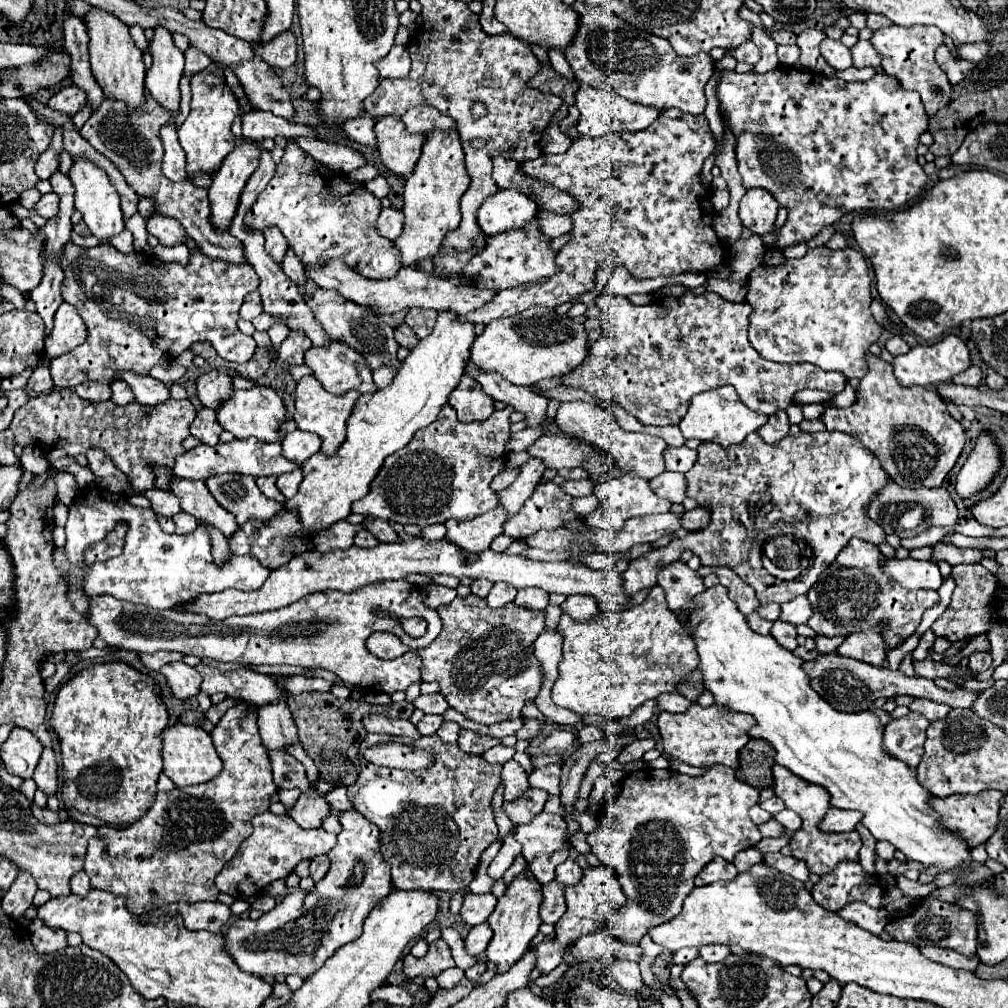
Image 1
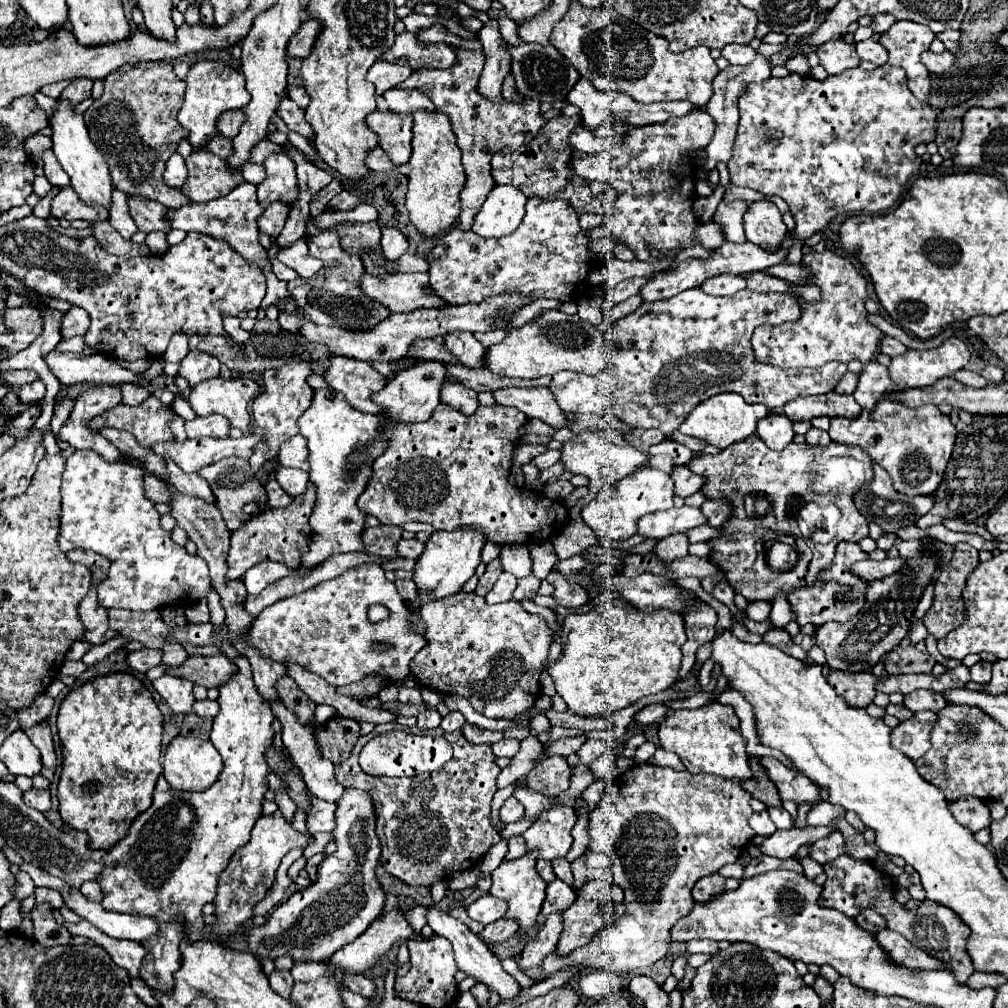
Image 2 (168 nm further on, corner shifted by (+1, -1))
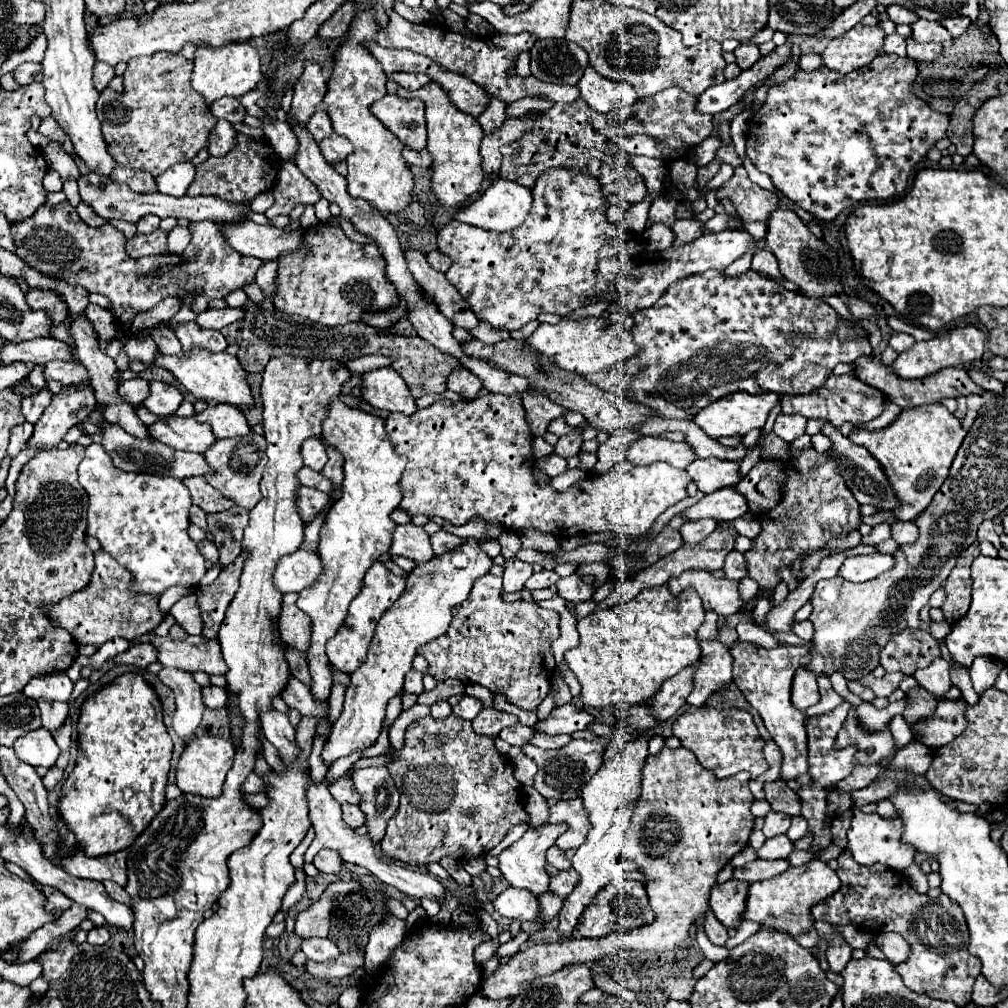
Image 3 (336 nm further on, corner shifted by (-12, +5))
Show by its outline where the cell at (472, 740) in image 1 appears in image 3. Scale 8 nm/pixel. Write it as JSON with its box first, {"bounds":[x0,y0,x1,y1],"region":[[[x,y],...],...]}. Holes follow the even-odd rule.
{"bounds":[472,710,518,736],"region":[[[482,710],[474,720],[472,726],[478,734],[486,734],[486,736],[498,736],[500,730],[514,726],[518,722],[518,718],[514,714],[508,712],[500,712],[500,710]]]}

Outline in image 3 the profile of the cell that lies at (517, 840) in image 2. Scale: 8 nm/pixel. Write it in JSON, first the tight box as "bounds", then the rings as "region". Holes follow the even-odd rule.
{"bounds":[524,786,550,828],"region":[[[532,786],[524,788],[524,808],[526,808],[528,816],[530,816],[530,820],[528,820],[530,828],[540,828],[540,826],[546,824],[548,814],[550,814],[550,806],[548,806],[548,802],[536,792],[536,788],[532,788]]]}

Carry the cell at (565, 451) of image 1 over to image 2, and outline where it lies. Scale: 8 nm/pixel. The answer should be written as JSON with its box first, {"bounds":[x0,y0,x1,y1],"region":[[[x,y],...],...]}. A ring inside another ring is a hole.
{"bounds":[561,430,649,504],"region":[[[601,430],[601,432],[581,432],[561,448],[561,460],[563,460],[565,470],[571,474],[582,474],[589,478],[589,496],[581,500],[587,504],[597,496],[605,484],[613,484],[629,474],[633,474],[637,468],[645,466],[649,462],[649,454],[637,452],[633,446],[627,444],[627,440],[621,436],[621,432],[615,430]]]}

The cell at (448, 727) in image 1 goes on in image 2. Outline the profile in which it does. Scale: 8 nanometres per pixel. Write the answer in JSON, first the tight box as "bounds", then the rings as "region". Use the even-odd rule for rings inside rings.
{"bounds":[441,712,465,732],"region":[[[449,712],[449,714],[441,720],[441,728],[443,728],[445,732],[459,730],[463,724],[465,724],[465,718],[463,718],[461,712]]]}

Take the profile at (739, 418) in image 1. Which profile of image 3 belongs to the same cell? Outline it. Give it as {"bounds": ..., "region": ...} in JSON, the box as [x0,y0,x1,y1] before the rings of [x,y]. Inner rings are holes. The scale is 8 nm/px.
{"bounds":[694,392,780,438],"region":[[[734,392],[728,394],[726,398],[720,398],[712,402],[710,406],[702,408],[696,416],[694,422],[710,436],[710,438],[720,438],[720,436],[744,436],[750,430],[762,430],[768,414],[772,408],[778,404],[780,396],[776,392],[762,392],[762,394],[748,394],[748,392]]]}

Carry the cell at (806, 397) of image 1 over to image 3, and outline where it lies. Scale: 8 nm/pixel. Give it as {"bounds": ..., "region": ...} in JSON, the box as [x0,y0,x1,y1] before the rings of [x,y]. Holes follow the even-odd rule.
{"bounds":[888,326,986,380],"region":[[[964,326],[964,328],[954,328],[944,336],[932,338],[928,342],[916,342],[910,350],[898,354],[898,358],[888,366],[896,376],[906,378],[906,380],[916,380],[916,378],[926,378],[930,374],[936,374],[944,368],[950,366],[964,366],[970,364],[974,360],[982,358],[986,346],[986,336],[982,330],[978,330],[976,326]]]}

